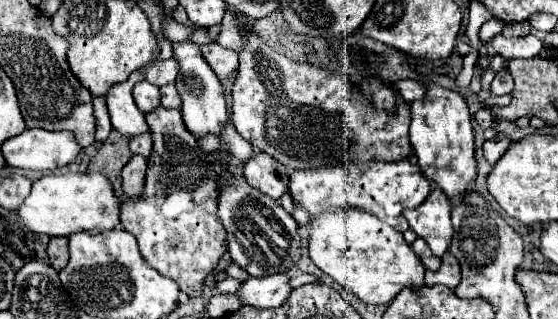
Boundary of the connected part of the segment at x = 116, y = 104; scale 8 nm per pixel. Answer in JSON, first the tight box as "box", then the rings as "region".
{"box":[107,70,149,138],"region":[[[137,70],[129,76],[129,80],[115,84],[113,88],[109,88],[107,92],[107,108],[109,108],[109,116],[111,116],[111,124],[117,132],[121,132],[127,138],[135,138],[139,134],[149,132],[149,126],[145,122],[143,112],[135,106],[135,100],[131,96],[131,90],[135,86],[135,82],[143,80],[145,76]]]}

